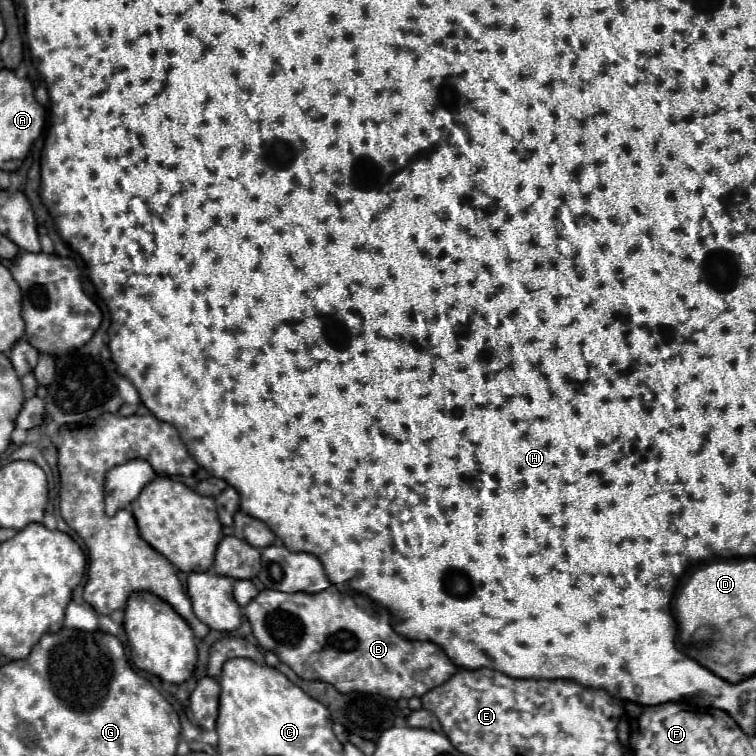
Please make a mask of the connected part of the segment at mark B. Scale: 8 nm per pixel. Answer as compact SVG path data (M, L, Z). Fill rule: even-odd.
M335 585L319 593L281 593L265 589L245 607L245 615L251 623L255 639L263 649L273 651L301 679L319 679L331 683L339 693L361 691L377 693L389 699L421 697L457 673L457 667L439 645L429 641L407 641L401 635L397 637L390 623L389 612L380 606L361 607L359 598L362 598L361 594L341 593Z

